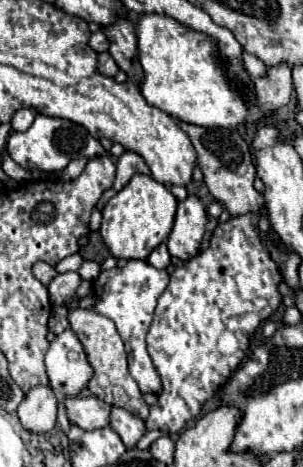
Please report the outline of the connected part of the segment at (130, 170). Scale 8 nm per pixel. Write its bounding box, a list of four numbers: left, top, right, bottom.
[113,151,149,191]

